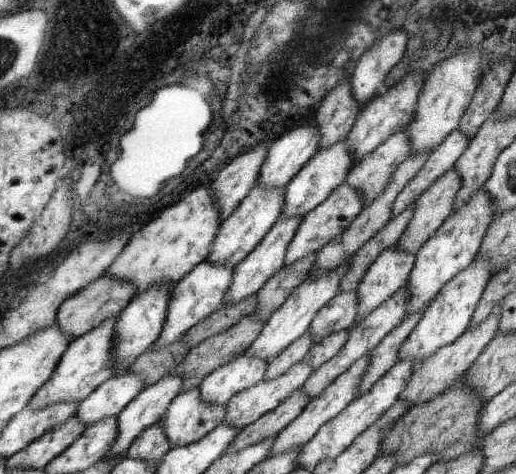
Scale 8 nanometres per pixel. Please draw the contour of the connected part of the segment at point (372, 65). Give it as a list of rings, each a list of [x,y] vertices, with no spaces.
[[[394,32],[361,55],[350,77],[352,96],[360,107],[387,91],[384,81],[402,60],[406,42],[408,38],[404,32]]]

